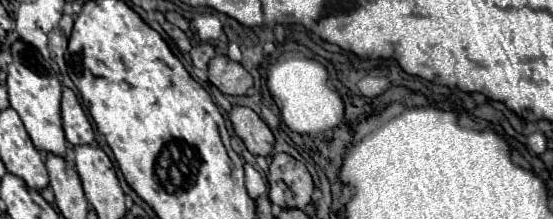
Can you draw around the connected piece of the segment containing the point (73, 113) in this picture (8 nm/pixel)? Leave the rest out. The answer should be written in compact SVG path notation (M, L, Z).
M64 88L64 94L62 94L62 122L64 122L66 140L72 146L86 146L86 144L94 142L92 126L84 114L76 94L70 88Z

